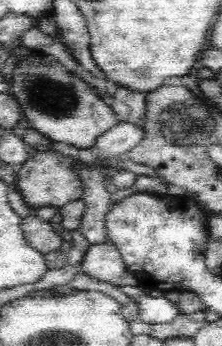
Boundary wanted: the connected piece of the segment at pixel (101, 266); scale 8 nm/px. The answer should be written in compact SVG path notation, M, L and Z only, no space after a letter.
M110 242L90 244L78 270L114 286L137 286L134 274L126 268L120 251Z

